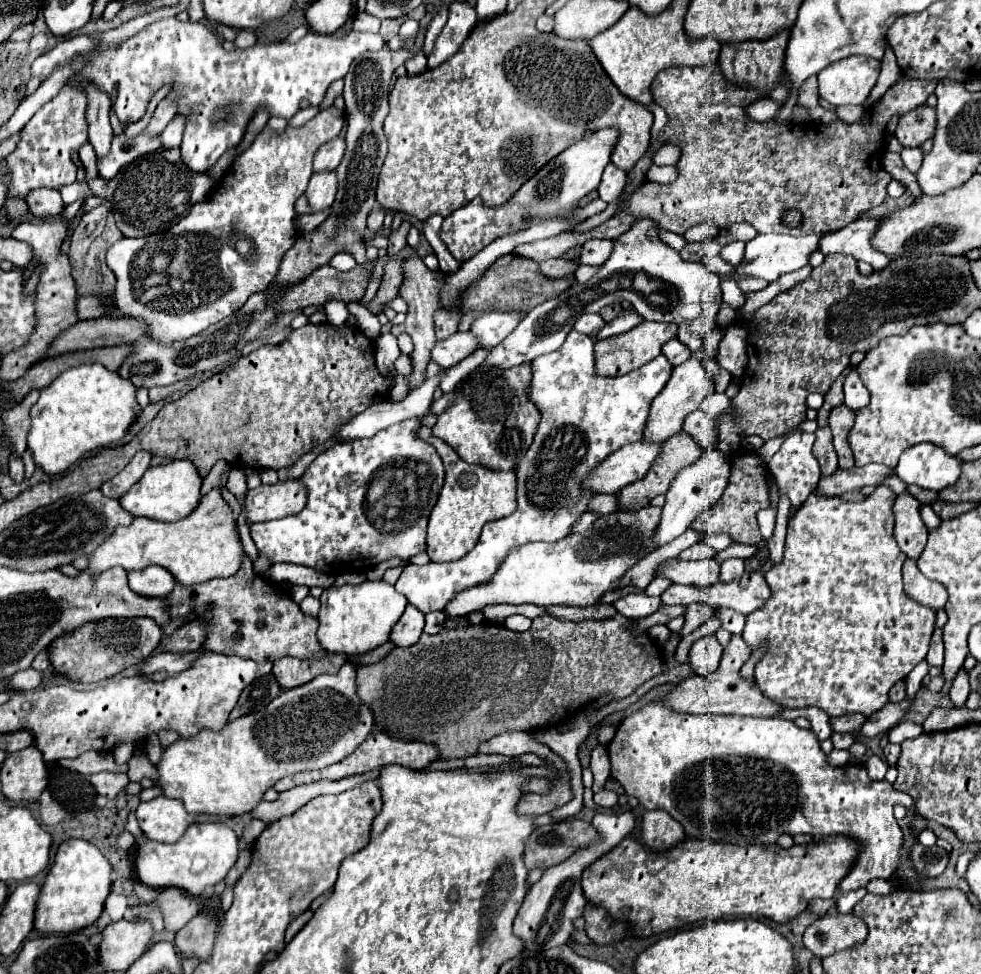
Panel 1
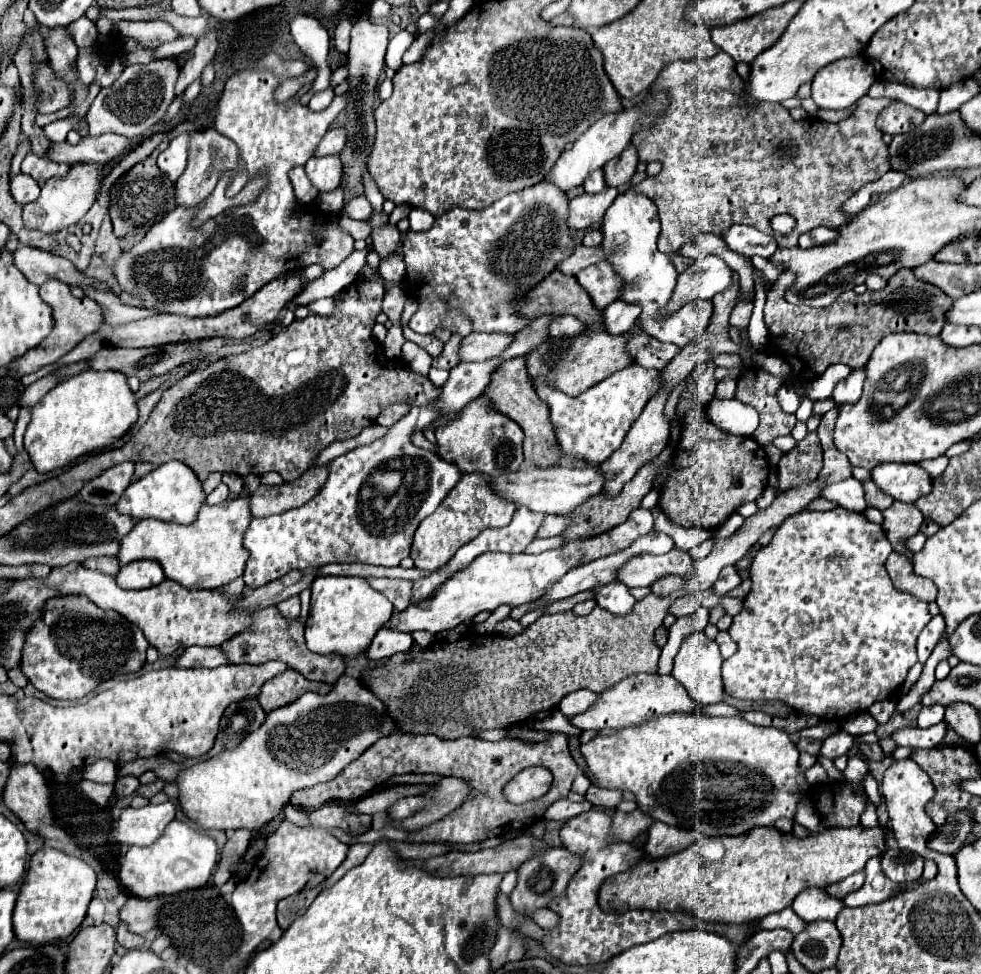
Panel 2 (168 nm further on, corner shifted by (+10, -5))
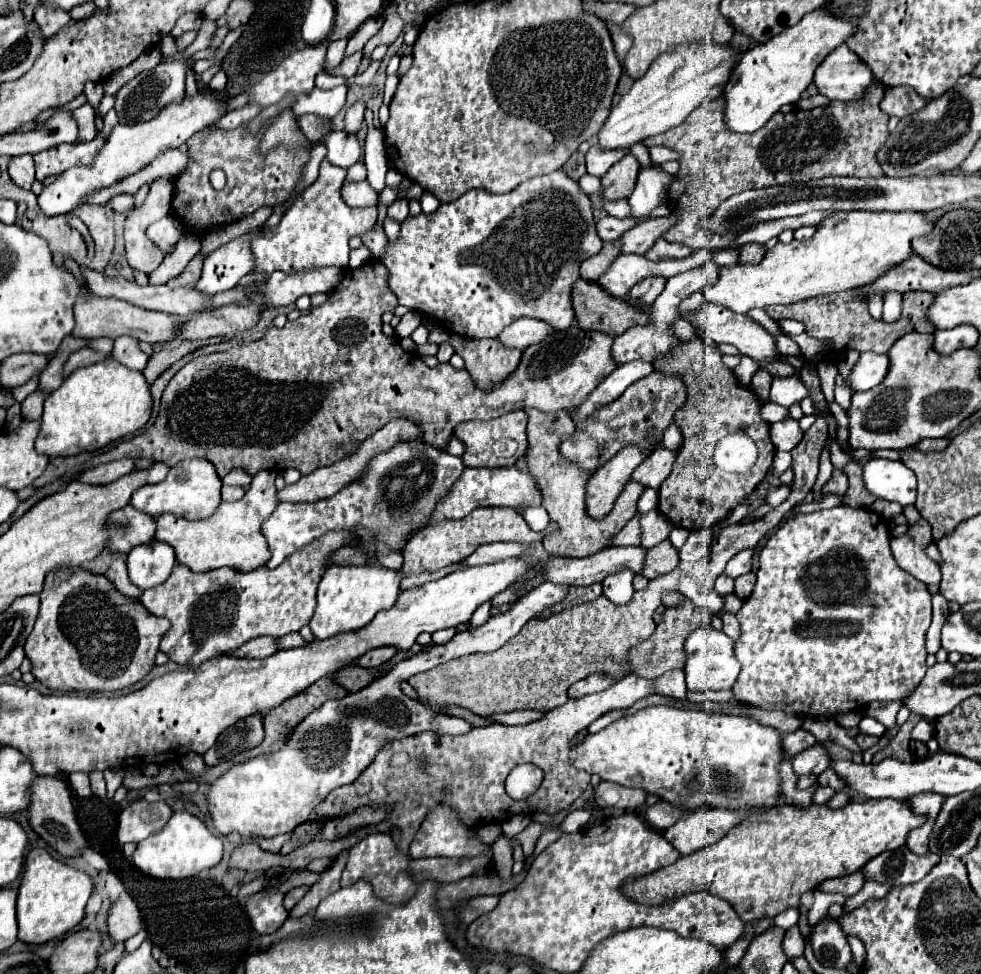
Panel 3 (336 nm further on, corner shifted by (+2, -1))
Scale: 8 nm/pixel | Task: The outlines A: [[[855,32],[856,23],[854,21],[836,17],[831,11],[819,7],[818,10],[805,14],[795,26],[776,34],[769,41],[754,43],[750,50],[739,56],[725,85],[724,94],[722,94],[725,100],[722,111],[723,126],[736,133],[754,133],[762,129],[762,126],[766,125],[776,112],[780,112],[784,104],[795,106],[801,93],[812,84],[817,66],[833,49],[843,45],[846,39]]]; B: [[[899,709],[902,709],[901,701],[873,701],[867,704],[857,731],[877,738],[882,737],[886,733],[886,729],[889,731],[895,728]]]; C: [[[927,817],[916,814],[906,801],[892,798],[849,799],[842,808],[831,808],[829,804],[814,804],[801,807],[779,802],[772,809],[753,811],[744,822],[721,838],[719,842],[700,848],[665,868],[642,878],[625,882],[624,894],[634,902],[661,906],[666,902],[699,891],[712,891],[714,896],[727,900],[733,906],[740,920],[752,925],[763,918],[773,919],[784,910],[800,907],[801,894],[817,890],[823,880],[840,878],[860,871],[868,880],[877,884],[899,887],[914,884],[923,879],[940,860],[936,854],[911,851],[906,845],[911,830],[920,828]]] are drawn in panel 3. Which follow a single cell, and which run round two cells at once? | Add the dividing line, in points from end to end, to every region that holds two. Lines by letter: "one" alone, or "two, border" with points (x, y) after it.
A: one
B: two, border (864, 715), (872, 717), (886, 728)
C: two, border (905, 845), (900, 845), (875, 855), (860, 871)

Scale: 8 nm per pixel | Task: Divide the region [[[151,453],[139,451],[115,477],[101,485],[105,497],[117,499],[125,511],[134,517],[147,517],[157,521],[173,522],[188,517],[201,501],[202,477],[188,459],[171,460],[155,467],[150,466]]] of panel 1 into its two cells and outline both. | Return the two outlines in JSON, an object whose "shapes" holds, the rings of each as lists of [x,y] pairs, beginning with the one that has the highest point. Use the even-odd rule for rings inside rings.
{"shapes":[[[[148,451],[137,452],[122,471],[119,471],[115,477],[101,485],[100,491],[110,499],[118,500],[120,497],[124,497],[125,493],[129,492],[129,489],[132,489],[132,486],[141,480],[150,466],[151,457],[151,453]]],[[[188,459],[171,460],[155,467],[149,466],[141,480],[120,497],[119,503],[134,517],[147,517],[157,521],[173,522],[188,517],[201,501],[202,477]]]]}

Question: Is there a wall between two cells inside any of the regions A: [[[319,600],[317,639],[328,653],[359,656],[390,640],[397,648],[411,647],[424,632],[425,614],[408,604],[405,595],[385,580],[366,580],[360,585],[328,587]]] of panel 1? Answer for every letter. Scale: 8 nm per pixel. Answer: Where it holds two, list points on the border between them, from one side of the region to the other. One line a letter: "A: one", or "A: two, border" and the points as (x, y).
A: two, border (408, 604), (396, 620), (396, 623), (391, 627), (390, 639)

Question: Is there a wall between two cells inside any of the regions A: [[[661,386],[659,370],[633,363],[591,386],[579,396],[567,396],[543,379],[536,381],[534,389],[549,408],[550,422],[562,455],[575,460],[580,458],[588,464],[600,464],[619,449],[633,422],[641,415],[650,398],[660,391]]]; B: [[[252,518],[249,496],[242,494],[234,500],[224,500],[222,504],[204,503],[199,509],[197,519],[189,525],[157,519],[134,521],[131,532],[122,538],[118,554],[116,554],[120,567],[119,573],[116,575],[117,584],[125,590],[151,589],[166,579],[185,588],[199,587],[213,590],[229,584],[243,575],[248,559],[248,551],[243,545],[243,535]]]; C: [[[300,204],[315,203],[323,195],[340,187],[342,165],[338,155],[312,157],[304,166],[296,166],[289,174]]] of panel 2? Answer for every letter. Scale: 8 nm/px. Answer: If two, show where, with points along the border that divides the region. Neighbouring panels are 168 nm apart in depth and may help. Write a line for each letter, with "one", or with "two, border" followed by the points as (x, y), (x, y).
A: one
B: two, border (120, 567), (131, 561), (152, 559), (160, 566), (166, 578)
C: two, border (304, 166), (305, 176), (318, 194)

